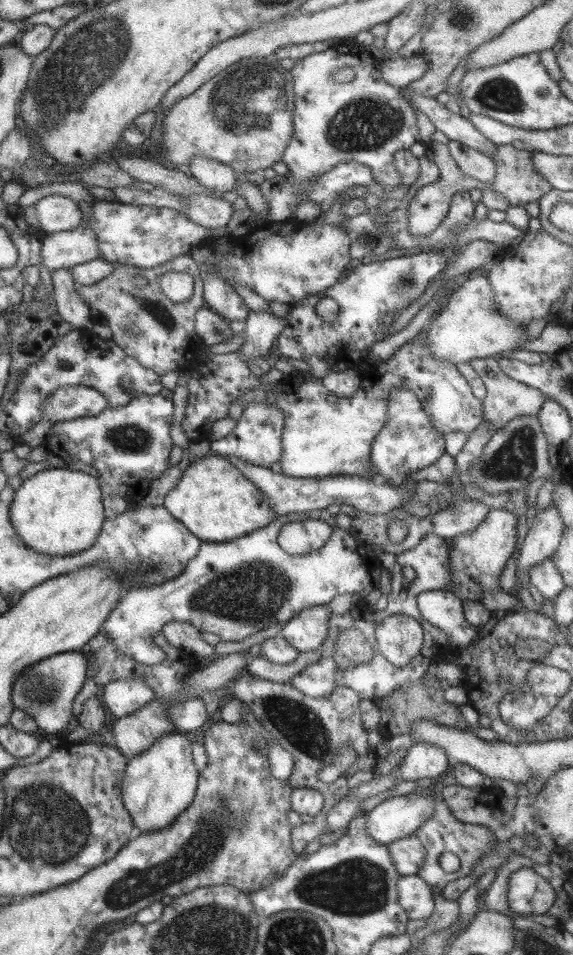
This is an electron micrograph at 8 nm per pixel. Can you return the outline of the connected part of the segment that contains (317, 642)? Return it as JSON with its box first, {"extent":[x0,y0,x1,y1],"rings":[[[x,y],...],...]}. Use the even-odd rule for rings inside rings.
{"extent":[280,606,331,653],"rings":[[[325,606],[306,608],[282,625],[280,634],[299,653],[316,650],[328,636],[331,610]]]}

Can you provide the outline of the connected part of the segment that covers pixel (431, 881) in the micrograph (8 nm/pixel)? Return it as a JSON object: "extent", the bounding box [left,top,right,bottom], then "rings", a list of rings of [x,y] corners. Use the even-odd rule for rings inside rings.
{"extent":[415,787,495,892],"rings":[[[432,787],[425,789],[427,794],[435,801],[435,814],[432,814],[427,822],[421,827],[420,831],[415,834],[420,838],[424,849],[427,851],[427,858],[424,865],[418,870],[418,876],[421,876],[428,884],[439,892],[446,884],[452,880],[461,879],[462,877],[470,875],[476,862],[489,856],[495,850],[494,836],[490,830],[480,826],[468,826],[465,823],[456,821],[450,808],[445,804],[445,801],[440,797],[438,790],[433,790]],[[445,853],[454,853],[461,863],[458,871],[446,873],[439,864],[440,856]]]}

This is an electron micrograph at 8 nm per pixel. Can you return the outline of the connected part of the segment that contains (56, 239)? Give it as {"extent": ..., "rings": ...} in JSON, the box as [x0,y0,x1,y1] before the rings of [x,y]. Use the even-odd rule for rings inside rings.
{"extent":[41,201,100,271],"rings":[[[81,201],[79,207],[84,224],[72,230],[51,233],[43,239],[41,263],[50,271],[58,268],[71,269],[100,257],[98,238],[92,228],[93,205]]]}

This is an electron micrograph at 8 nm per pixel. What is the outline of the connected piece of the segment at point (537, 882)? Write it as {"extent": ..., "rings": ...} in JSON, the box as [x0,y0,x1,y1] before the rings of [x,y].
{"extent":[507,867,556,916],"rings":[[[526,867],[511,874],[507,899],[518,916],[546,915],[556,900],[556,891],[548,879]]]}

